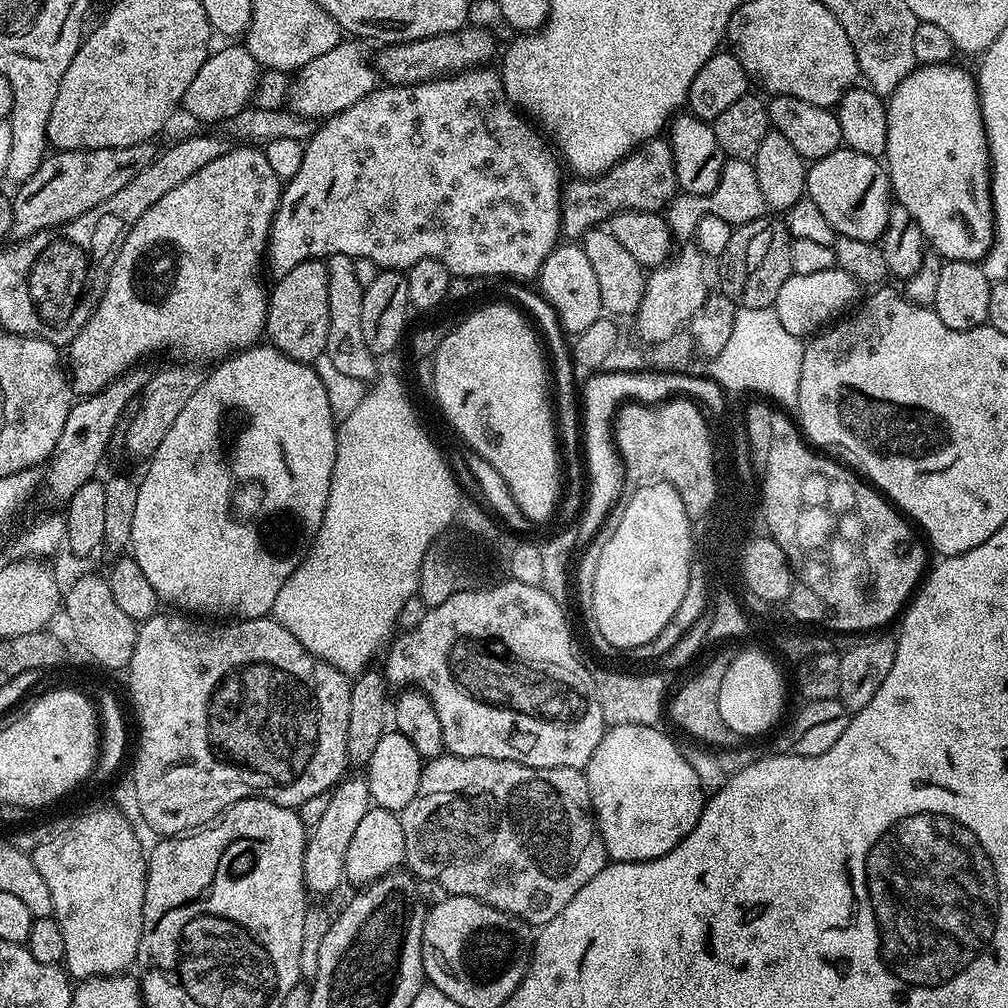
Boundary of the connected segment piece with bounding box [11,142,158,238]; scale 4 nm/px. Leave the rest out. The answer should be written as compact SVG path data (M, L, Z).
M149 142L117 148L78 148L56 150L45 155L43 162L30 174L26 183L15 189L12 202L12 236L23 238L41 232L43 228L57 228L59 224L94 210L98 202L106 202L129 184L150 162L158 151L157 145Z

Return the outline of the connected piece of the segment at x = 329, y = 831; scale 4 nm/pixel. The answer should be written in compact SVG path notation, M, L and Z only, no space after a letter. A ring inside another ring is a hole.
M363 775L341 779L330 792L330 807L306 836L304 845L304 886L309 893L328 896L339 884L345 883L346 849L350 847L350 838L362 822L372 804L372 795L367 779Z

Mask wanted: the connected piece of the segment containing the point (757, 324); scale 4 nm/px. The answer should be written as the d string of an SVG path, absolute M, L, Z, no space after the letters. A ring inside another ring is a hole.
M772 308L739 309L734 318L730 342L726 342L726 348L711 361L711 379L729 393L761 392L764 395L761 397L777 405L785 404L780 405L785 409L795 409L804 345L805 341L801 337L783 328L782 322L778 322L778 314Z

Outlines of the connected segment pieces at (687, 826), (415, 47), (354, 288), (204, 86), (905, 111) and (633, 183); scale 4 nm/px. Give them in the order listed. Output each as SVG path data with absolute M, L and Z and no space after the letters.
M613 724L588 763L596 827L613 861L656 860L666 855L694 830L704 812L705 789L678 744L660 730L650 724Z
M465 26L459 28L457 32L447 32L438 34L430 38L421 40L411 40L405 44L388 44L377 56L374 56L374 67L382 77L383 83L388 86L401 84L410 86L411 84L424 84L427 80L438 80L442 76L450 76L458 72L467 72L470 68L478 68L489 63L488 59L496 52L496 40L493 33L487 28L475 28Z
M334 254L327 257L328 285L330 286L330 334L326 334L326 352L334 362L337 370L365 382L377 379L376 357L366 346L366 338L362 335L362 294L364 287L354 275L354 259L351 256Z
M245 45L226 46L218 52L213 51L203 63L201 70L194 76L194 81L190 82L186 88L186 94L183 95L181 107L183 111L194 119L206 124L220 124L224 120L239 113L243 108L249 105L254 94L254 89L260 75L260 67L255 58L250 55Z
M952 62L919 65L902 78L887 97L883 159L886 161L891 195L895 203L910 210L910 218L918 222L927 247L944 260L980 262L992 249L994 235L988 139L984 133L980 94L976 91L973 73L954 65Z
M667 139L648 140L633 148L608 172L591 178L572 178L565 183L560 198L560 230L576 242L590 229L611 220L615 212L660 212L677 195L672 147Z

